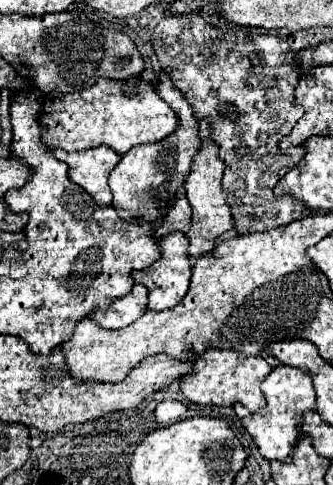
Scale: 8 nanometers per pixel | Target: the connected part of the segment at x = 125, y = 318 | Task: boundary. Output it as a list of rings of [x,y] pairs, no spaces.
[[[135,284],[131,294],[119,298],[109,310],[97,310],[97,314],[91,314],[91,320],[103,328],[125,328],[147,310],[147,296],[149,290],[143,284]]]

